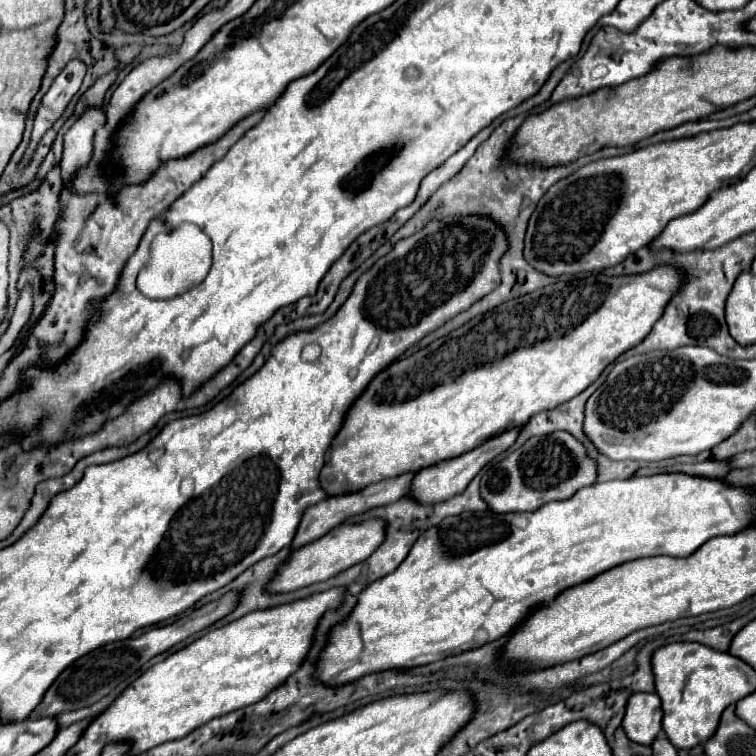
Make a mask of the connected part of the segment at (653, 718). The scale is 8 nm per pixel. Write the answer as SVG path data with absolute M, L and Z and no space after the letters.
M634 694L626 708L626 718L622 722L626 736L642 746L652 746L662 730L662 708L656 694Z

